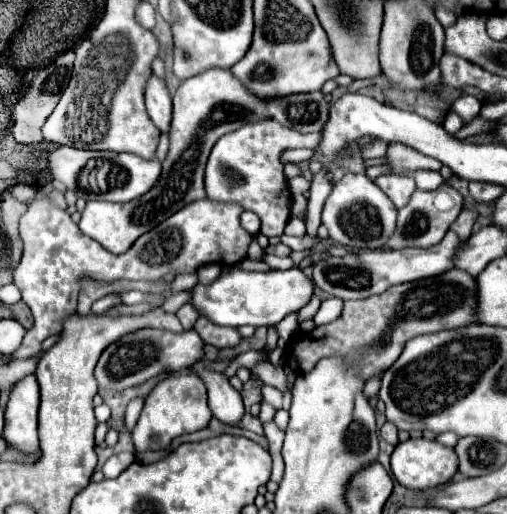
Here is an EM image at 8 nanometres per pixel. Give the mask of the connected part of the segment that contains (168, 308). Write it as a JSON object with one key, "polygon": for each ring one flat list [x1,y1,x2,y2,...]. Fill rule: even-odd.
{"polygon":[[190,290,186,292,180,292,180,294,172,294,164,304,162,304,162,310,164,312,176,312,184,302,190,300]]}

